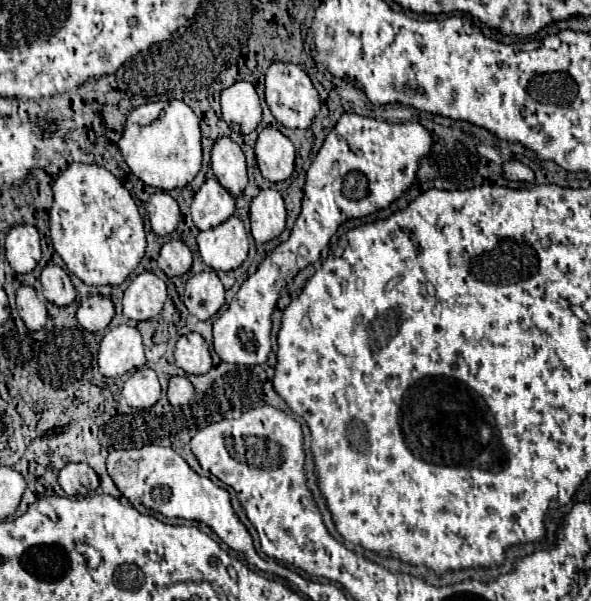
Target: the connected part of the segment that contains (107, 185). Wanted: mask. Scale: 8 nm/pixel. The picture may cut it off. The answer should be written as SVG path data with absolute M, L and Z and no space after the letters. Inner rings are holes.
M74 161L74 163L70 163L68 165L68 169L66 171L62 171L56 179L54 179L54 183L52 183L52 193L54 193L54 203L52 203L52 207L50 207L50 211L48 211L48 215L50 215L50 239L52 239L52 245L54 245L54 249L56 249L56 253L62 257L62 261L66 263L66 267L76 275L76 277L80 277L86 285L120 285L136 267L138 267L138 263L140 263L140 259L144 257L144 249L146 249L146 237L144 237L144 223L142 223L142 217L140 217L140 211L138 211L138 207L136 207L136 203L134 203L134 199L132 199L132 195L128 193L128 189L106 169L106 167L100 167L100 165L96 165L96 163L90 163L90 165L86 165L86 163L80 163L80 161Z

